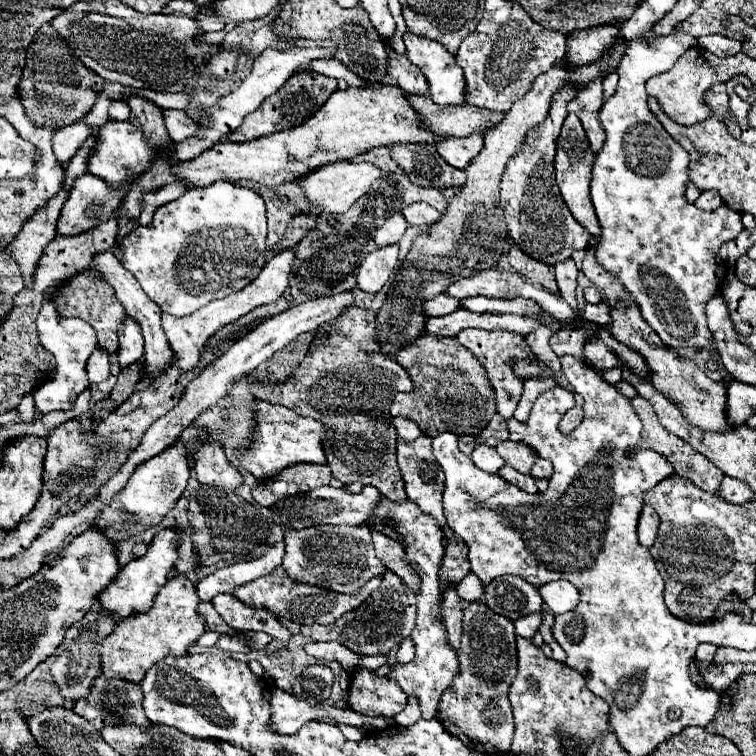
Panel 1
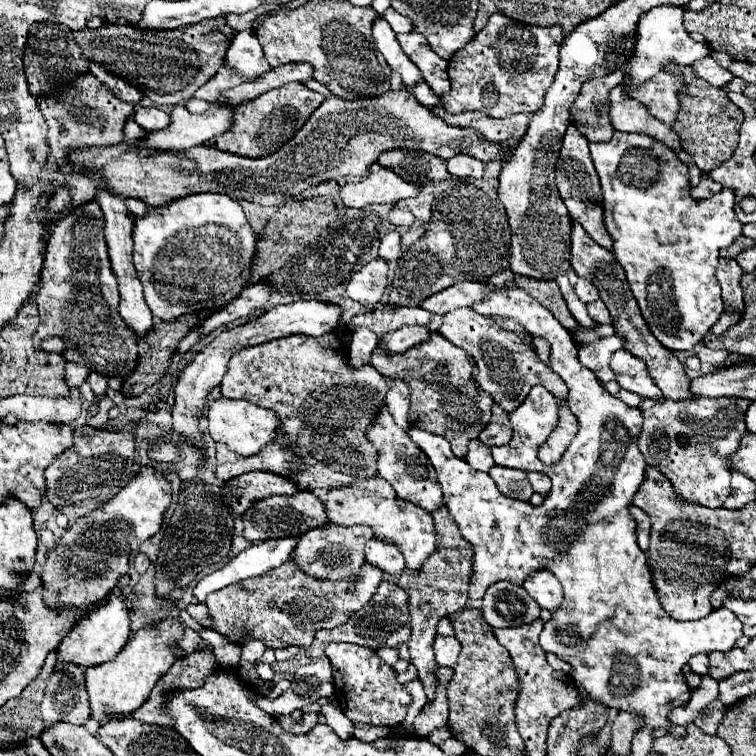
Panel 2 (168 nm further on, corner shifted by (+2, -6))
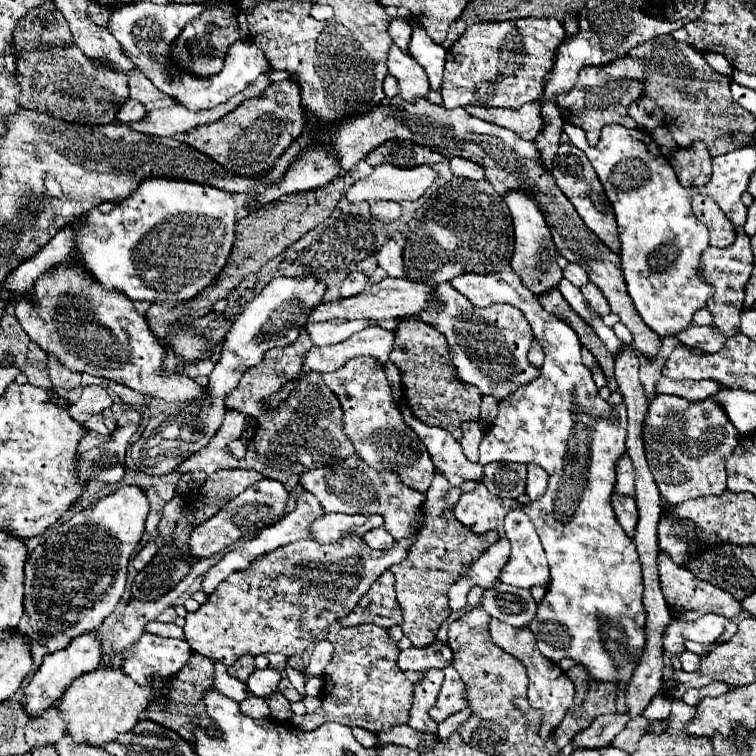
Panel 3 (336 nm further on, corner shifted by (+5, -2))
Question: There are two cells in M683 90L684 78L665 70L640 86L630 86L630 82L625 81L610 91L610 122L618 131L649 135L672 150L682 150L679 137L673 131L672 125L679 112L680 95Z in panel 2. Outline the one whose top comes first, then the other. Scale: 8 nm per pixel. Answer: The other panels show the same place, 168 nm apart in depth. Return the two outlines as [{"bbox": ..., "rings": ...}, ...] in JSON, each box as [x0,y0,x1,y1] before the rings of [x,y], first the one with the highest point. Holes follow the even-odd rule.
[{"bbox":[624,70,684,126],"rings":[[[662,70],[660,74],[654,75],[654,78],[640,86],[630,86],[630,82],[625,81],[624,90],[643,103],[653,117],[672,126],[679,112],[684,78]]]},{"bbox":[609,84,682,150],"rings":[[[624,84],[610,91],[609,117],[613,128],[618,131],[649,135],[672,150],[682,150],[672,126],[653,117],[643,103],[627,94]]]}]

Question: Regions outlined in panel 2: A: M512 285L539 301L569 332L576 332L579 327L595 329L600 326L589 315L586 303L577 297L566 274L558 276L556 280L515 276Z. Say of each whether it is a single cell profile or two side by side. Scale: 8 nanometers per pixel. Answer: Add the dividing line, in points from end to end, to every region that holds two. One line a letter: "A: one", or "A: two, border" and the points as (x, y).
A: two, border (556, 280), (568, 311), (580, 326)

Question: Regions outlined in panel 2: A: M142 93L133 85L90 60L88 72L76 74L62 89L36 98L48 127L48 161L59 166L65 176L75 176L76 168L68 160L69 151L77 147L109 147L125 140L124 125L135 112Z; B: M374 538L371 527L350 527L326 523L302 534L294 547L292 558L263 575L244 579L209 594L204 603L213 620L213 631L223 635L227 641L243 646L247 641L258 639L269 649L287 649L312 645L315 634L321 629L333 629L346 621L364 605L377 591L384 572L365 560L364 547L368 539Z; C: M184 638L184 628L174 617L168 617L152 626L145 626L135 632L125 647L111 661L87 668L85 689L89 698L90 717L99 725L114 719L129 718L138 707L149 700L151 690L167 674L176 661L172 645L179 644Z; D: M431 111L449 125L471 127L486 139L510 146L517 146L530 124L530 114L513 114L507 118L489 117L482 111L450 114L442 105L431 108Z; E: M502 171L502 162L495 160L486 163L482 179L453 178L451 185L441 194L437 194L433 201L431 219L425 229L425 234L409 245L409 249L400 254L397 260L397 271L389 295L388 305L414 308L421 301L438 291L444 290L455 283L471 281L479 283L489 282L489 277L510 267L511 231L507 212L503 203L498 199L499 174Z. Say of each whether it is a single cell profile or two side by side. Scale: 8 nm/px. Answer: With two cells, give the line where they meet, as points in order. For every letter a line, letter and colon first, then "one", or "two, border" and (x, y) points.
A: two, border (88, 72), (103, 83), (118, 98), (136, 105)
B: two, border (290, 559), (306, 574), (323, 579), (349, 577), (355, 574), (365, 561)
C: one
D: one
E: one

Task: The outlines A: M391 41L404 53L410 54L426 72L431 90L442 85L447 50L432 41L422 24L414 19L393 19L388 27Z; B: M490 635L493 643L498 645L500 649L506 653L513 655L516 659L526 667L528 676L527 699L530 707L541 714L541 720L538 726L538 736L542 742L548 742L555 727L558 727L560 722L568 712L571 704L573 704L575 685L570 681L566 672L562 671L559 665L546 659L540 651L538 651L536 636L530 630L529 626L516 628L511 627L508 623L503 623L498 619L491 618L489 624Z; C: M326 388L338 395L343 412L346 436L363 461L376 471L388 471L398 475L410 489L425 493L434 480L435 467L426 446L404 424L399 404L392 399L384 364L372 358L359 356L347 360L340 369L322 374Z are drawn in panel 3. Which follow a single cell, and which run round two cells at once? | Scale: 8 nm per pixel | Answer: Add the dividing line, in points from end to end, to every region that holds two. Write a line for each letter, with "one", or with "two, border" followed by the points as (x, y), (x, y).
A: two, border (410, 21), (410, 37), (409, 53)
B: one
C: one

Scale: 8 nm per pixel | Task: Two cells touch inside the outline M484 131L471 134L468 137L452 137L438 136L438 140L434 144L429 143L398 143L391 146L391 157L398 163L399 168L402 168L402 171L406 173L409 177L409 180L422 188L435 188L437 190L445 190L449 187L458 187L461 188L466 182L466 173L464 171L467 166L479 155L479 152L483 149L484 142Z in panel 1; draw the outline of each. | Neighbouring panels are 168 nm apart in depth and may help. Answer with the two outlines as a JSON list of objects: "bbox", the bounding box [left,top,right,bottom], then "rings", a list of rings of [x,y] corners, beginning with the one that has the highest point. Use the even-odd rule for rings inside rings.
[{"bbox":[434,131,484,170],"rings":[[[484,131],[468,137],[438,136],[434,142],[439,156],[456,169],[464,170],[483,149]]]},{"bbox":[390,143,466,190],"rings":[[[398,143],[390,146],[392,159],[418,187],[445,190],[449,187],[461,188],[466,182],[465,171],[443,160],[434,144]]]}]

